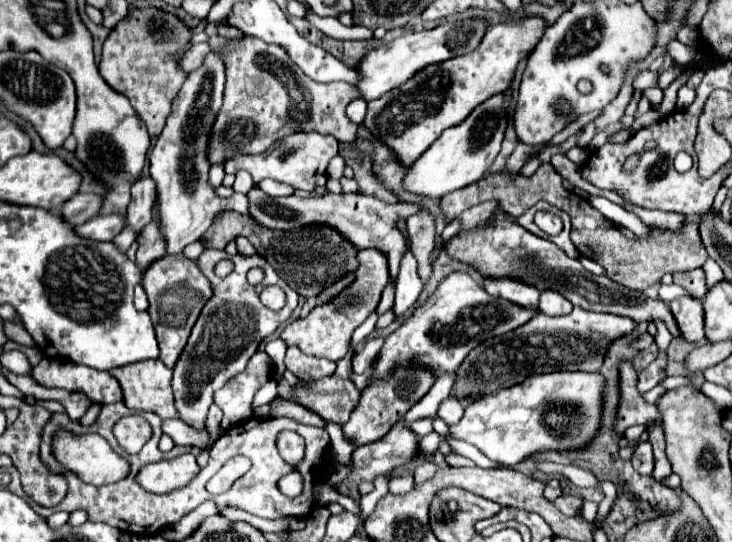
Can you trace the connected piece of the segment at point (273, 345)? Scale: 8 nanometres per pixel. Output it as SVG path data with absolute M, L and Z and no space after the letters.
M281 338L269 341L265 346L265 352L273 360L273 363L278 366L278 369L275 369L274 374L276 381L279 381L283 377L282 375L286 370L286 367L284 365L284 358L287 349L287 345L285 344L285 342L283 342L283 340L281 340Z

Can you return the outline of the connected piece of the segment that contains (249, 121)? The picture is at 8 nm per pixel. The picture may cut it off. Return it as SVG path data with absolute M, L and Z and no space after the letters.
M217 22L208 23L205 31L208 32L208 44L212 50L223 52L221 58L227 66L227 82L223 92L223 106L215 118L215 124L209 134L209 148L207 148L207 160L211 166L225 164L229 158L239 154L263 154L267 152L277 140L285 138L287 134L295 132L319 132L335 136L339 142L353 142L357 124L353 124L345 116L345 106L357 96L353 90L353 84L347 82L333 82L333 84L317 84L309 76L301 72L301 68L295 66L295 62L281 50L279 46L265 44L263 40L245 36L242 40L231 42L231 40L217 33Z

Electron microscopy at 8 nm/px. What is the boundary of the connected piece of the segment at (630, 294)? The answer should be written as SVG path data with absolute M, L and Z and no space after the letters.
M497 208L485 224L475 226L473 230L455 234L451 240L445 242L443 248L453 260L473 266L485 278L513 278L513 280L517 278L519 282L539 288L541 292L549 288L549 290L563 294L573 306L579 306L583 310L609 312L609 314L629 316L633 320L663 318L669 332L673 336L679 336L677 324L673 322L673 314L665 302L645 298L641 292L619 286L617 282L609 280L607 276L589 274L577 258L569 258L553 242L543 240L535 234L529 234L529 230L521 228L515 222L515 218L509 216L507 212L503 212L501 208Z

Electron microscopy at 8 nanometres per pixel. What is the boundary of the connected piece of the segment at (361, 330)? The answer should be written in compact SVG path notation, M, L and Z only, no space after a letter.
M373 312L373 314L365 320L365 324L361 324L361 326L353 332L353 338L351 338L351 352L353 352L353 354L355 354L355 348L369 338L369 334L371 334L373 328L375 328L375 322L377 322L377 314Z

